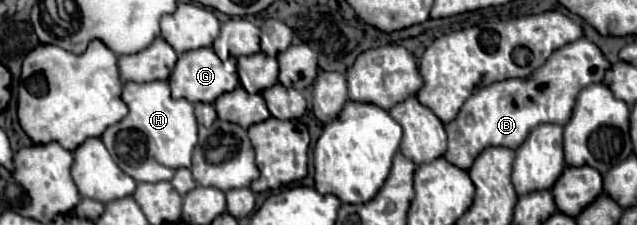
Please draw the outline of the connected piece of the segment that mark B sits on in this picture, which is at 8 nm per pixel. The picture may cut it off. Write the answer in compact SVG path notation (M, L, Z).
M582 36L576 42L562 46L562 50L556 50L528 80L508 78L480 88L464 102L458 116L446 124L448 150L444 158L462 170L468 170L476 156L488 146L506 146L516 150L534 126L544 122L564 126L572 116L580 90L588 84L602 82L608 68L610 62L604 58L600 48Z

